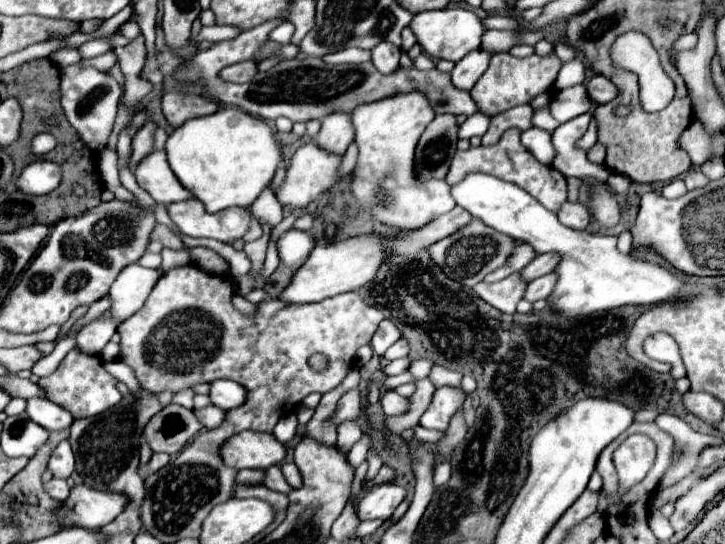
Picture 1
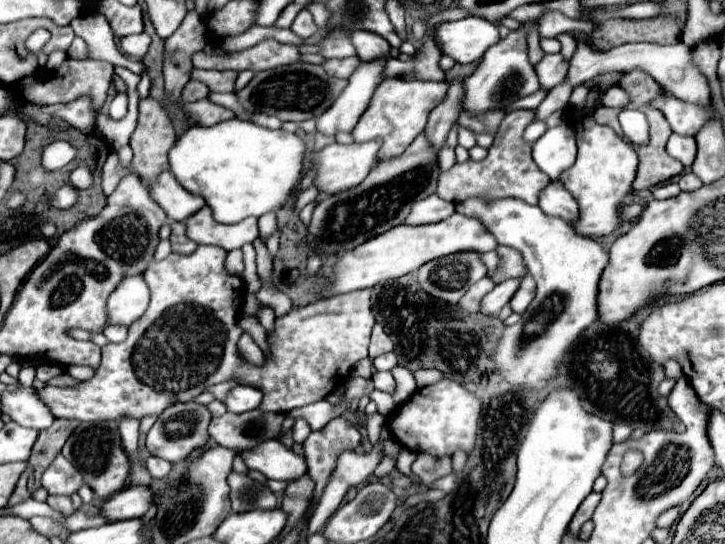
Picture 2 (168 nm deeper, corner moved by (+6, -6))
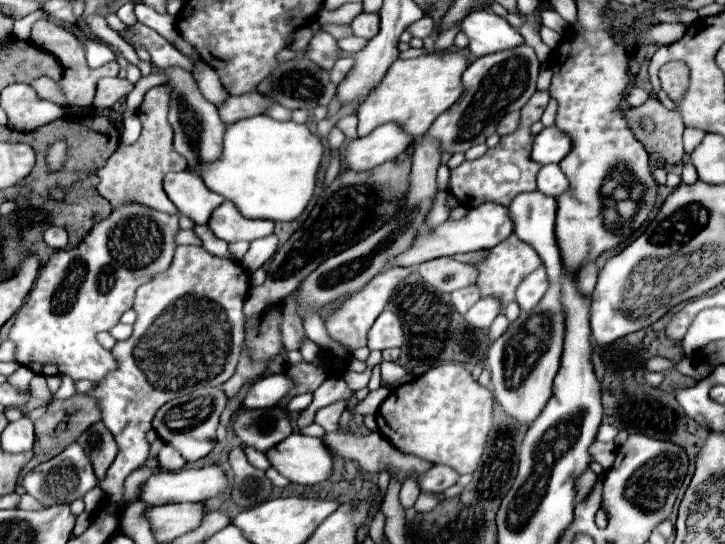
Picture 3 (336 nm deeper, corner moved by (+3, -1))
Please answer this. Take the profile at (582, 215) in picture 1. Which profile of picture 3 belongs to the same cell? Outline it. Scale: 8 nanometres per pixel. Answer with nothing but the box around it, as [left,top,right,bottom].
[537,164,569,198]

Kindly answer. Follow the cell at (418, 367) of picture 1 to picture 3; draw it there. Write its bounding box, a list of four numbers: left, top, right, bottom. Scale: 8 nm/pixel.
[381,362,407,386]

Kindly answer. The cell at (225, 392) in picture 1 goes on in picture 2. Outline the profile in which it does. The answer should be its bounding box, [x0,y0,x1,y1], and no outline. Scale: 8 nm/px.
[222,385,262,413]

